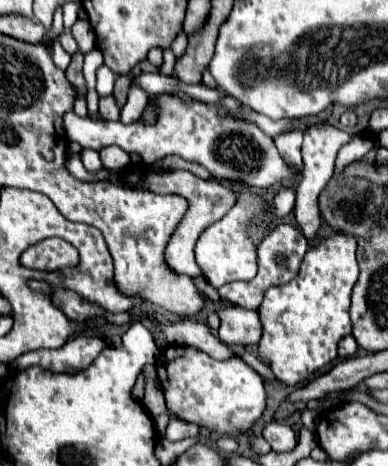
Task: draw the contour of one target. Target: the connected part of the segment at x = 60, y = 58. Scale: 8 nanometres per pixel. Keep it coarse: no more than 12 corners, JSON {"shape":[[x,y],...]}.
{"shape":[[53,44],[53,62],[65,70],[71,62],[71,56],[61,48]]}

